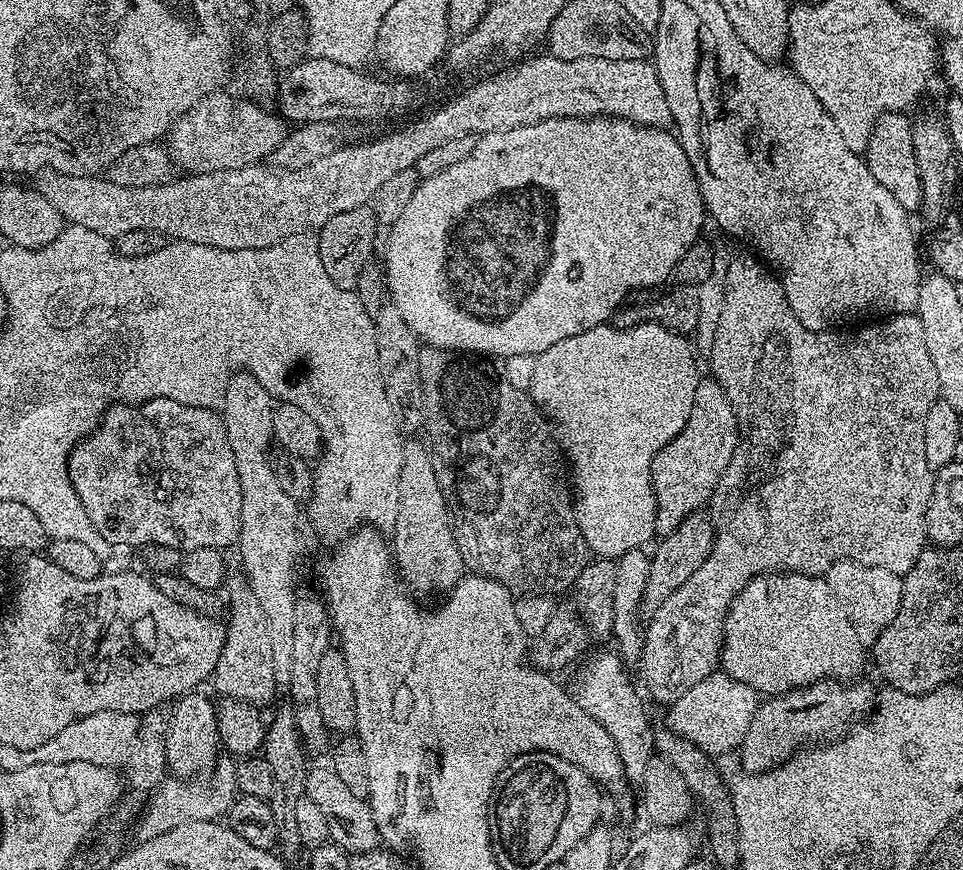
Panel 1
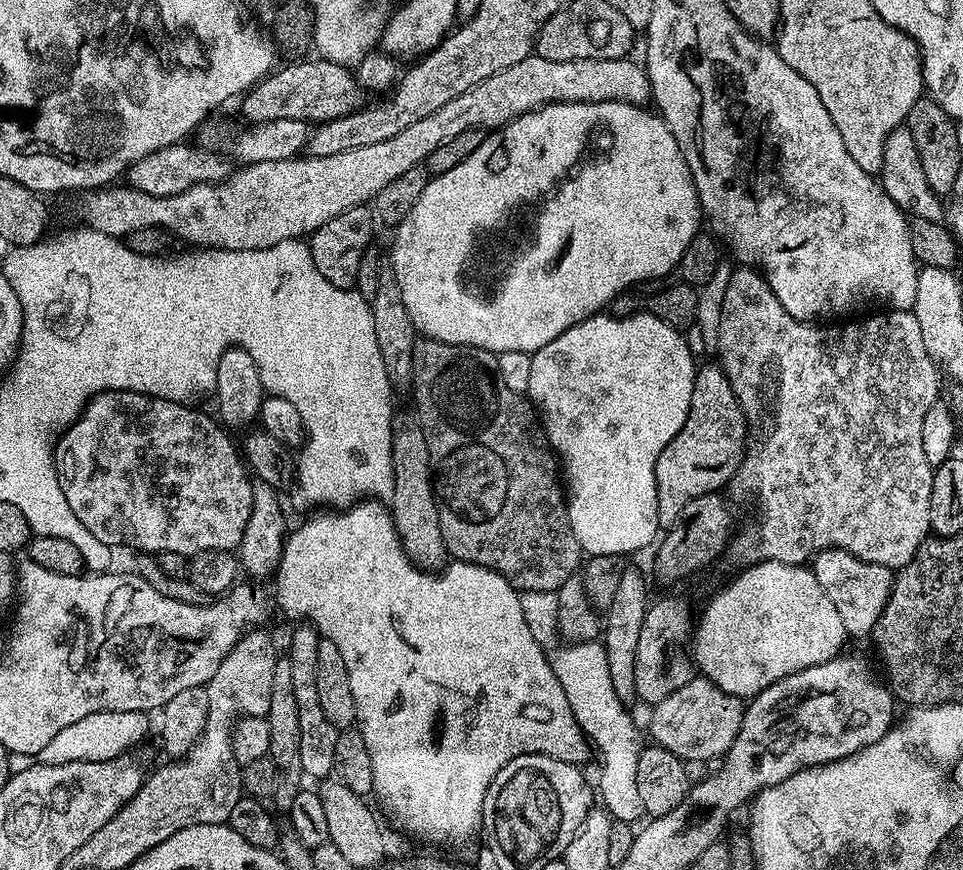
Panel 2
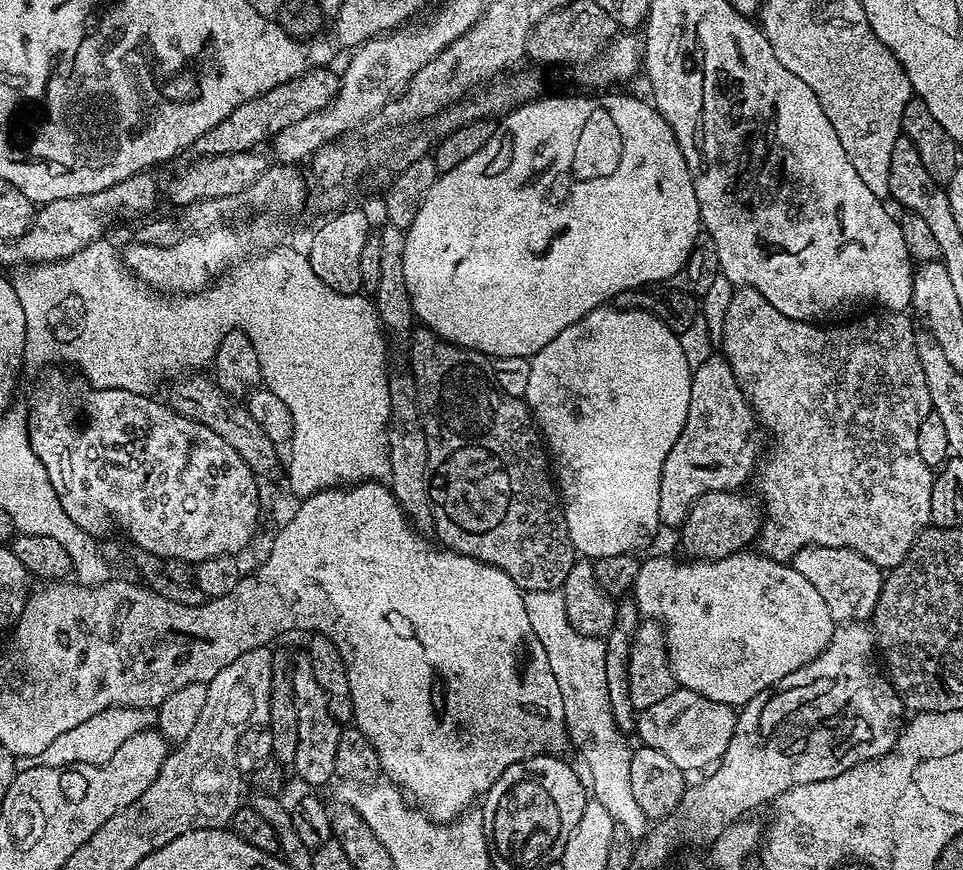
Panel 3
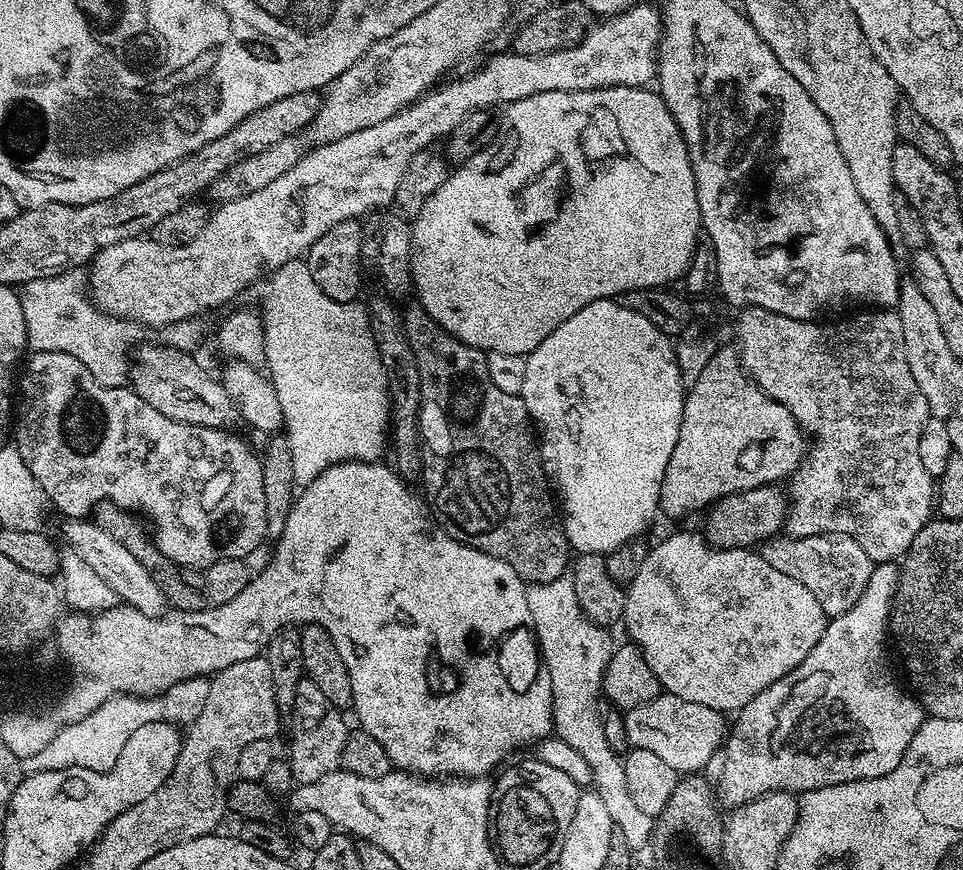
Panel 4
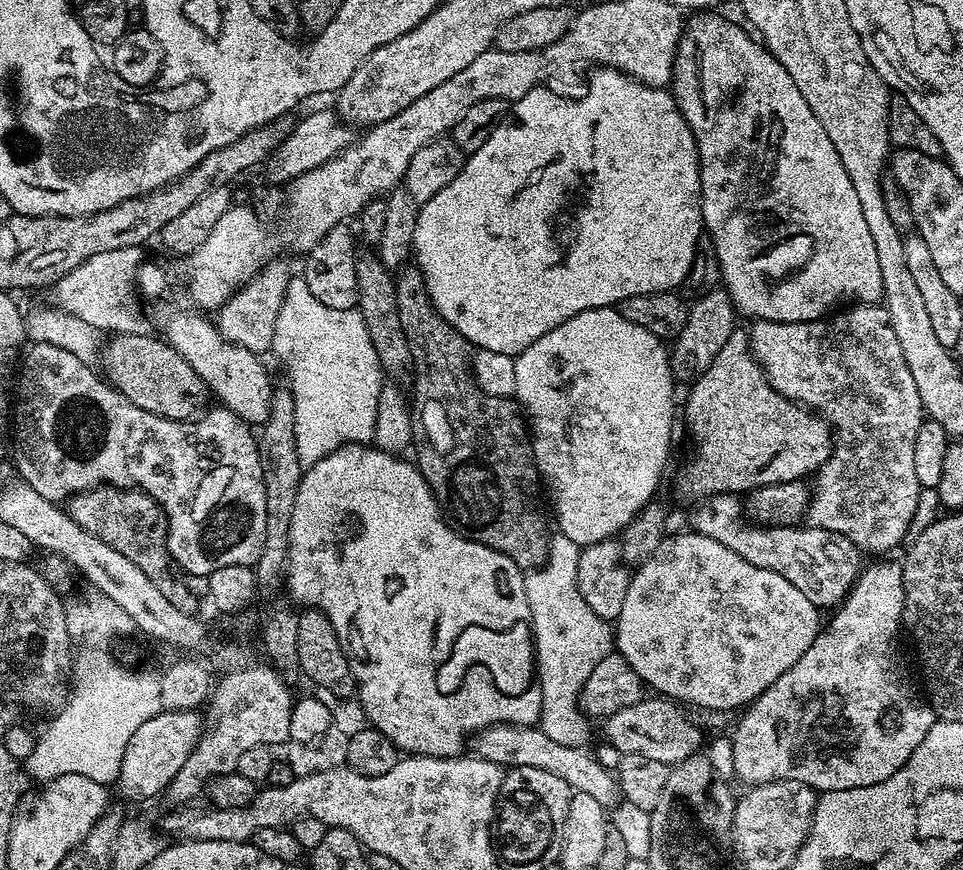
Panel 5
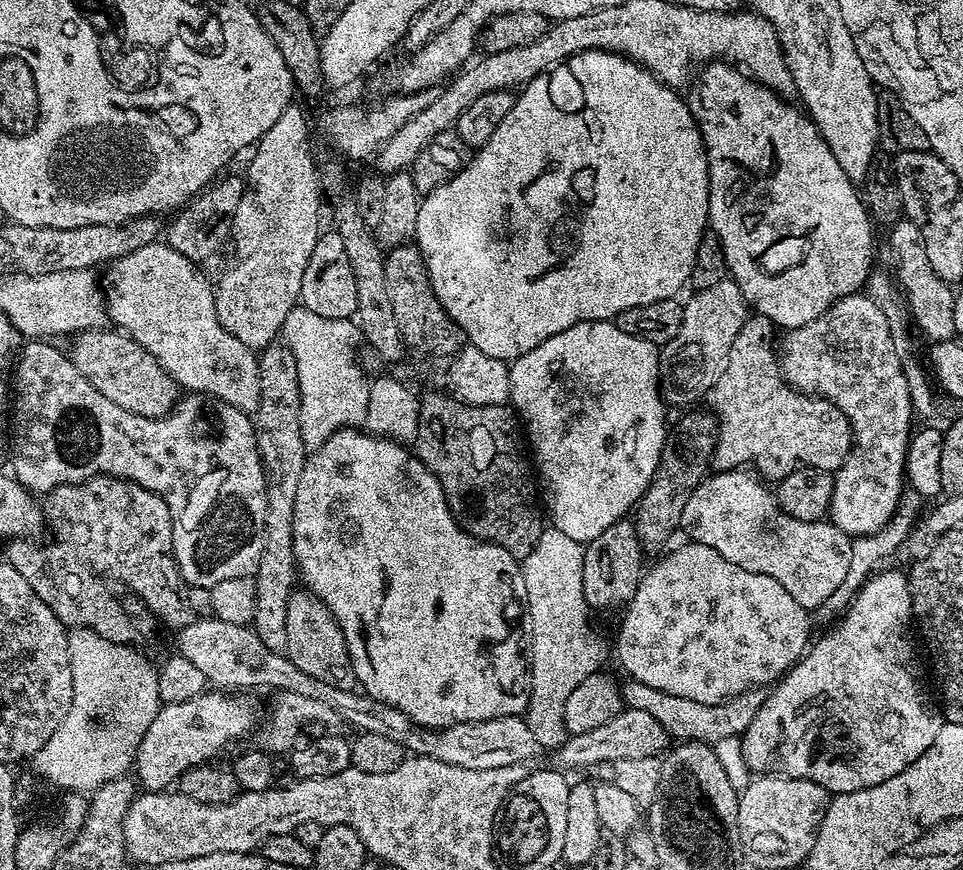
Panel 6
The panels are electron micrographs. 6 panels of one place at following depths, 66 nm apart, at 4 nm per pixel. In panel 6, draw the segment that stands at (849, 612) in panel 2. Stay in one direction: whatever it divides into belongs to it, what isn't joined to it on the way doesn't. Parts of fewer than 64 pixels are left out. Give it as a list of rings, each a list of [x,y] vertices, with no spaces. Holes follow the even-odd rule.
[[[716,470],[705,476],[690,498],[686,498],[680,528],[691,543],[718,550],[718,554],[722,554],[728,562],[734,562],[734,566],[742,566],[742,570],[766,574],[774,578],[774,582],[782,582],[782,586],[786,586],[786,594],[792,595],[794,602],[809,610],[819,608],[826,598],[837,595],[841,591],[839,588],[845,587],[844,579],[850,570],[852,557],[852,540],[848,533],[824,520],[802,522],[786,514],[774,502],[773,489],[755,471]]]

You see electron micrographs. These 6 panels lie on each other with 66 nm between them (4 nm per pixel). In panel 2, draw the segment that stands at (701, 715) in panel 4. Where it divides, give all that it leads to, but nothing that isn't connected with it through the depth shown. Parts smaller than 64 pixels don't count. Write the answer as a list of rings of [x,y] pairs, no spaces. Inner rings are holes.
[[[693,678],[651,709],[653,741],[685,762],[723,757],[742,726],[745,707],[741,697],[726,694],[711,680]]]

